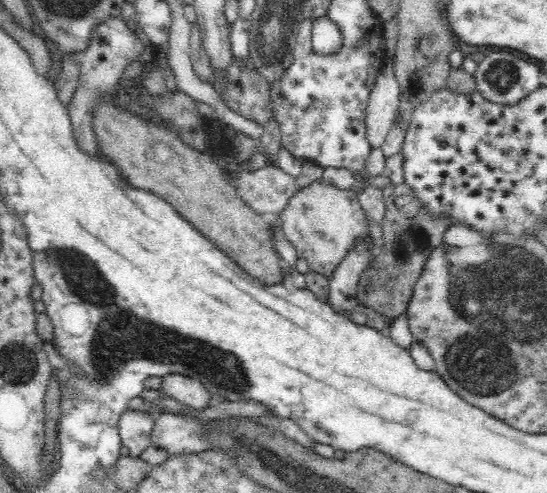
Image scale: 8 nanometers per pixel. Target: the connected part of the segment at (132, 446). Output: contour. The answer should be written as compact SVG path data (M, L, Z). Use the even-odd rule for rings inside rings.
M123 411L118 425L122 445L129 449L129 456L139 458L152 443L151 431L154 418L149 412Z

